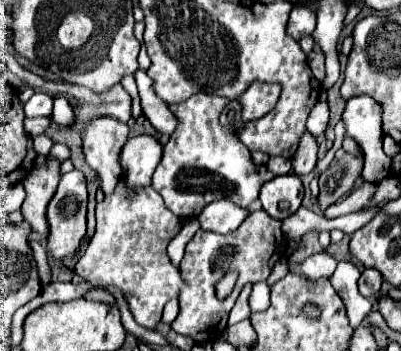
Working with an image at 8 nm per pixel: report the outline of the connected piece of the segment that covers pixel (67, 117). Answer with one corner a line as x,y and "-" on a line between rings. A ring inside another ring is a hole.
61,97
55,99
55,111
53,111
51,119
53,119
55,123
59,123
59,125
71,125
71,123
73,123
73,111
71,111
71,105
69,105
67,101
61,101
-
59,107
61,107
61,111
57,111

